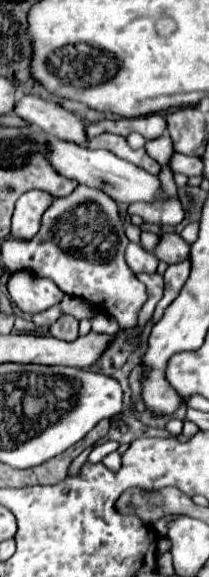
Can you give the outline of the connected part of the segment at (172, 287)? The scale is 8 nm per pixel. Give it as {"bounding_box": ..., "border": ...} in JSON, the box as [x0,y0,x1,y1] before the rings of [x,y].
{"bounding_box":[152,260,190,322],"border":[[[184,260],[184,262],[178,262],[178,264],[172,264],[168,266],[168,270],[164,272],[164,284],[166,284],[166,290],[164,290],[164,298],[158,302],[156,310],[154,310],[154,316],[152,320],[158,322],[164,314],[164,310],[172,304],[172,300],[180,294],[184,282],[188,280],[188,274],[190,274],[190,260]]]}

